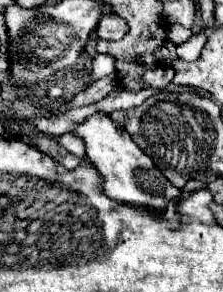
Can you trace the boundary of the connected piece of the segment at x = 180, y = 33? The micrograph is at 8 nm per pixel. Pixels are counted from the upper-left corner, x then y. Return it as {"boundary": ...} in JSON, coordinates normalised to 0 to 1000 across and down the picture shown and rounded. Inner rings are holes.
{"boundary":[[[758,82],[749,92],[749,134],[803,154],[839,140],[861,123],[857,99],[830,96],[803,82]]]}

